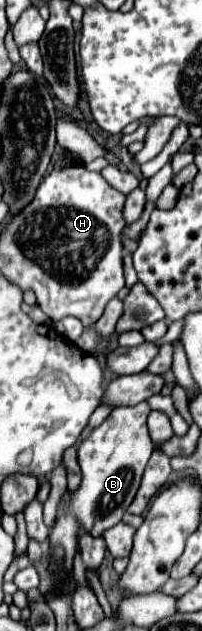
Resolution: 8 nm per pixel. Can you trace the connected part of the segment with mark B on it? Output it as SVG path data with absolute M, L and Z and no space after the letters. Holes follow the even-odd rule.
M138 403L134 407L116 407L100 427L92 429L90 439L78 443L78 463L82 469L82 481L74 491L66 489L66 493L62 495L58 515L48 537L48 551L44 559L32 563L40 575L38 589L44 599L68 591L66 583L72 571L74 553L78 549L78 531L84 529L92 537L100 537L102 531L122 521L122 515L126 513L140 487L140 477L150 459L150 453L154 451L154 443L146 427L148 413L150 407L146 403ZM56 547L64 549L62 561L54 559Z

